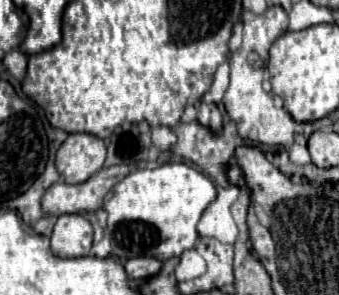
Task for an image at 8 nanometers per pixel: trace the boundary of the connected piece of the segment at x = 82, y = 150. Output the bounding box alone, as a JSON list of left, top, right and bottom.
[56,134,106,184]

